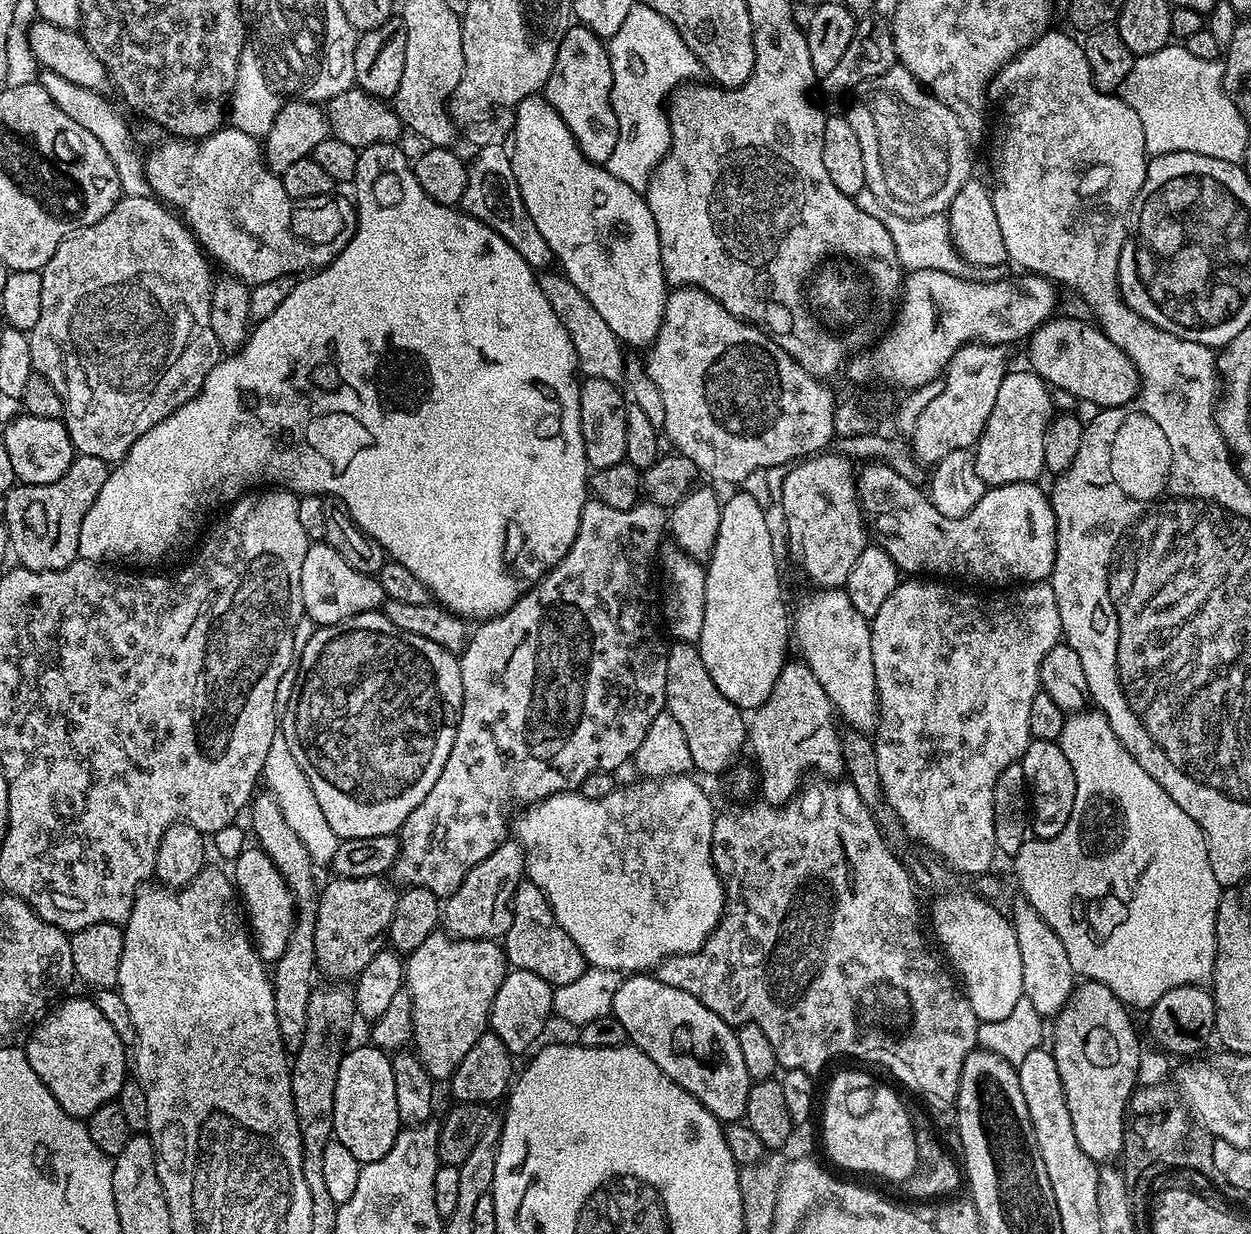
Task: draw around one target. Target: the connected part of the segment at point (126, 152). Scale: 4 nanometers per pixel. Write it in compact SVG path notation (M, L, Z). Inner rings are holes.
M47 70L41 73L40 83L60 110L65 111L70 118L74 119L74 122L85 127L94 138L98 139L98 142L102 143L103 149L110 155L115 170L118 172L121 191L125 195L141 195L144 190L141 184L143 181L143 153L138 152L129 126L118 113L114 112L113 106L106 100L108 98L103 93L76 86L74 82L69 82L61 75ZM134 182L139 182L141 186L132 184Z

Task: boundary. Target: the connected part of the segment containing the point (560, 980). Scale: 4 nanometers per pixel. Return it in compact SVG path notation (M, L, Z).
M527 878L521 880L512 899L512 921L510 930L502 938L504 956L512 968L530 970L530 974L538 974L538 978L546 978L553 986L566 986L566 982L575 982L590 966L584 959L582 950L574 944L574 938L558 926L558 918L554 918L550 902Z

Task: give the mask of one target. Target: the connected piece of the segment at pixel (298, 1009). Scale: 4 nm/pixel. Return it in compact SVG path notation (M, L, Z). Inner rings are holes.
M264 790L253 795L250 801L250 813L252 812L252 832L256 835L255 843L262 851L273 860L274 867L281 872L282 878L288 884L292 897L295 900L295 920L292 923L292 932L285 944L282 956L276 960L270 972L272 993L274 994L274 1014L278 1018L278 1034L282 1034L282 1042L289 1053L299 1052L302 1046L302 1038L306 1034L306 1006L310 1006L310 994L314 987L312 975L317 975L316 947L314 946L314 930L316 929L316 911L318 910L318 883L312 877L314 865L306 846L302 846L302 838L294 834L294 830L282 818L282 806L273 798L271 792Z

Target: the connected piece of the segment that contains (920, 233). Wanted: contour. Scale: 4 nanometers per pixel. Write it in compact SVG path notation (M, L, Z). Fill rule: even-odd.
M863 188L854 197L856 204L863 212L870 214L870 218L878 218L882 226L890 234L890 242L894 242L894 250L898 250L898 262L901 269L908 272L918 270L942 270L946 274L964 276L966 265L952 241L952 235L948 229L948 221L943 215L923 216L922 218L906 218L902 214L894 214L894 210L886 210L879 198L868 188Z

